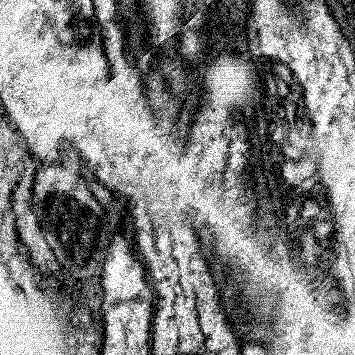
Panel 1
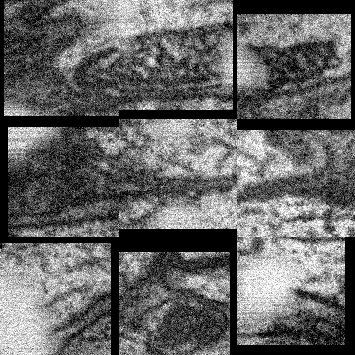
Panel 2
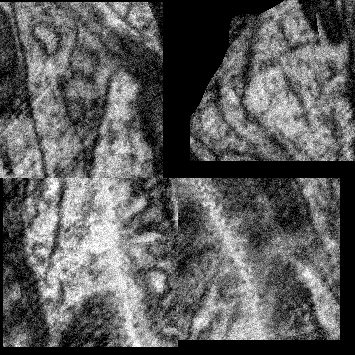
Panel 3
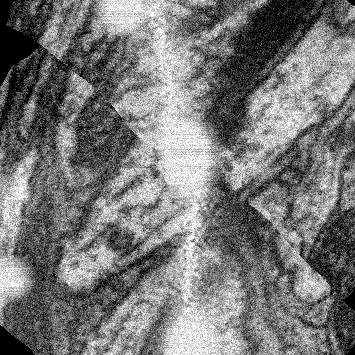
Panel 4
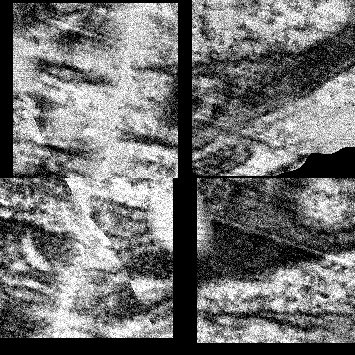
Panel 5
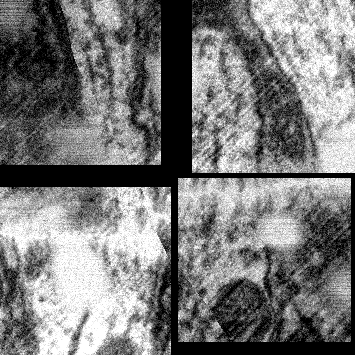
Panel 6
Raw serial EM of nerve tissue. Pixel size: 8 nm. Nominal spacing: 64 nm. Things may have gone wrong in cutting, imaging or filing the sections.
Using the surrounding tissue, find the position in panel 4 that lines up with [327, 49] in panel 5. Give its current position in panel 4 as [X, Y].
[43, 258]

